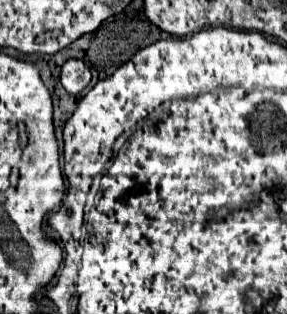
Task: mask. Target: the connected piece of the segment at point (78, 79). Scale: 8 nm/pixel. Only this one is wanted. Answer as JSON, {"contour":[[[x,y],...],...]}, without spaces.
{"contour":[[[68,60],[62,66],[60,82],[62,82],[62,86],[66,88],[68,94],[78,94],[78,92],[82,92],[88,86],[88,82],[90,82],[90,70],[80,60]]]}

